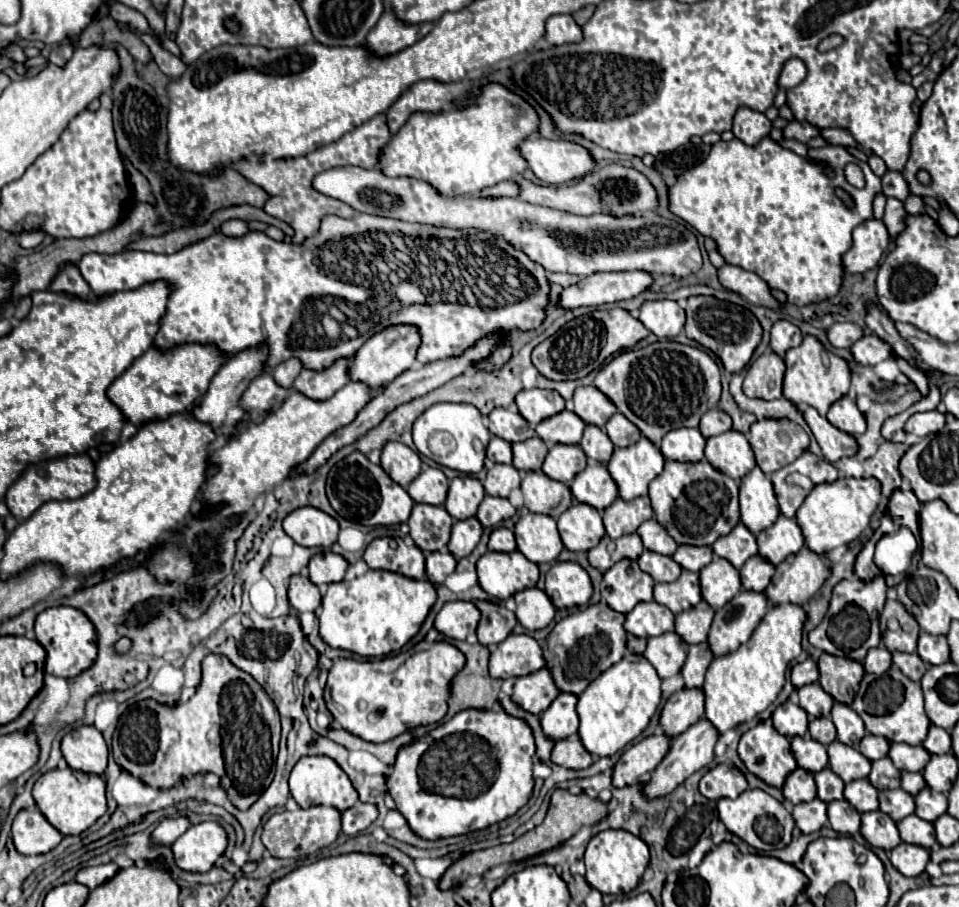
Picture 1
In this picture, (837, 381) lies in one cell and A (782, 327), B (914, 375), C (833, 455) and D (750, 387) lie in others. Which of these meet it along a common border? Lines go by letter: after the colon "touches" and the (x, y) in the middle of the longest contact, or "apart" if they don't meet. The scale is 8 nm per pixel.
A: touches (794, 347)
B: apart
C: touches (813, 408)
D: touches (783, 375)

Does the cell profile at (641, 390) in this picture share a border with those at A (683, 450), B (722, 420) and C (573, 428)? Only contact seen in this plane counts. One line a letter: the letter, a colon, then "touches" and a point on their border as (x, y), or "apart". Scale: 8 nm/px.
A: touches (675, 429)
B: touches (705, 412)
C: apart

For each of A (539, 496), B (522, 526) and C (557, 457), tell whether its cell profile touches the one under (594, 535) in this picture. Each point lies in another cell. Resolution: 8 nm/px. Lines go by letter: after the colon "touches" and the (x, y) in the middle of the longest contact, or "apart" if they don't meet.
A: touches (565, 510)
B: touches (559, 534)
C: apart

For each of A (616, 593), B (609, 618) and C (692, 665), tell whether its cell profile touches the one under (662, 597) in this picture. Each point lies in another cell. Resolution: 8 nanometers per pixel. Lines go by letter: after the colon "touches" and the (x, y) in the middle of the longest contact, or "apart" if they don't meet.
A: touches (652, 590)
B: apart
C: apart

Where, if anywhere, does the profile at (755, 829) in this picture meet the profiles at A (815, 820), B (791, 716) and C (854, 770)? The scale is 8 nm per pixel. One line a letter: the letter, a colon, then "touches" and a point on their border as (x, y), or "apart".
A: touches (793, 819)
B: apart
C: apart

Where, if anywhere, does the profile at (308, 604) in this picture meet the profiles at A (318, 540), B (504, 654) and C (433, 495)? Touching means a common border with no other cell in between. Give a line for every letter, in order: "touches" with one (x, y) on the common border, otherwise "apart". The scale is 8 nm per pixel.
A: apart
B: apart
C: apart

